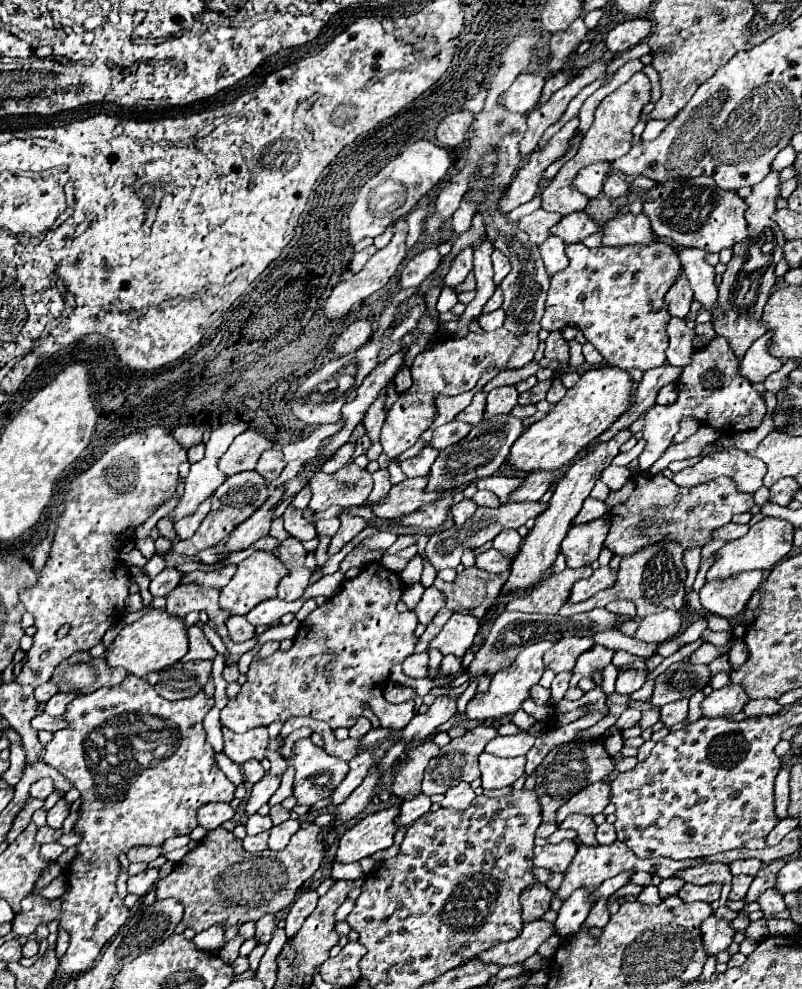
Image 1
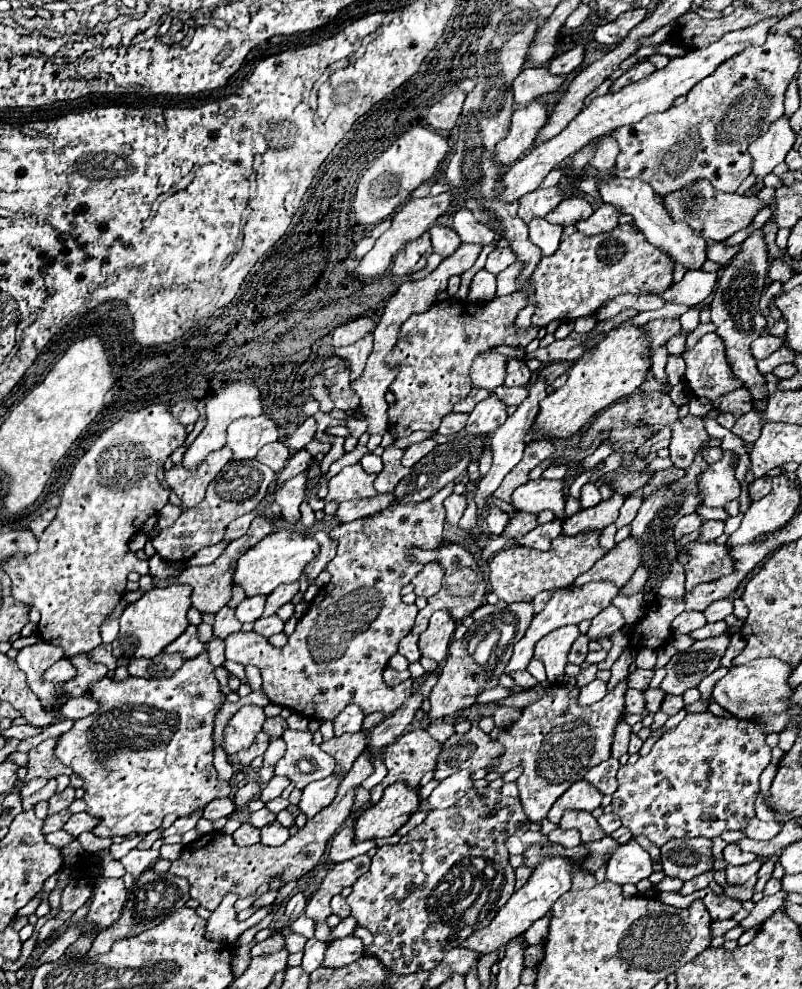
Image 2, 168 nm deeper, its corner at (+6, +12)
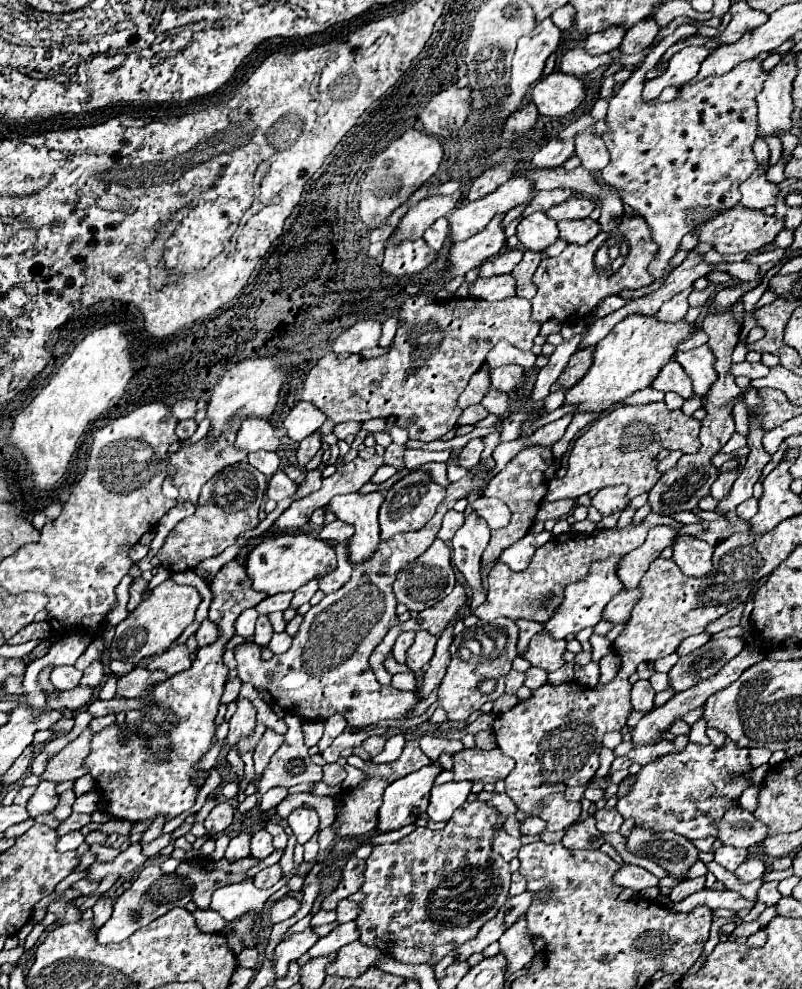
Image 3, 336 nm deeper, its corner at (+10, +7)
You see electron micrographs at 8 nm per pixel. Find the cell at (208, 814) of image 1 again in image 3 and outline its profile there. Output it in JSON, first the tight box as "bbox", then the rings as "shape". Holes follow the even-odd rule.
{"bbox":[203,801,233,835],"shape":[[[223,801],[209,813],[209,817],[205,819],[203,825],[211,835],[217,835],[217,833],[225,831],[231,825],[231,821],[233,821],[233,805],[229,801]]]}

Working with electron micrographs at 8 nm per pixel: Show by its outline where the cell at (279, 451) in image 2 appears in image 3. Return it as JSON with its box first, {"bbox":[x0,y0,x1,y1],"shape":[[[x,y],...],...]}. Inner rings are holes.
{"bbox":[247,451,281,477],"shape":[[[255,451],[255,453],[249,453],[247,461],[255,469],[265,473],[267,477],[271,477],[279,469],[279,465],[281,465],[281,459],[279,459],[279,455],[275,451]]]}

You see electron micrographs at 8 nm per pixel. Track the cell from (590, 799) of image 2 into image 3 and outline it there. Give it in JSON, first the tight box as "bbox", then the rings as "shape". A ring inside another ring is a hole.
{"bbox":[539,793,581,831],"shape":[[[563,793],[551,795],[545,799],[545,805],[539,813],[543,821],[547,821],[547,831],[559,831],[573,825],[581,815],[581,803],[565,799]]]}

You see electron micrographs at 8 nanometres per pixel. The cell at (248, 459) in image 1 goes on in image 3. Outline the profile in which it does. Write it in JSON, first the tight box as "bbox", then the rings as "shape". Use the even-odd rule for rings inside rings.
{"bbox":[235,419,279,451],"shape":[[[247,419],[241,423],[241,429],[237,431],[237,439],[235,439],[235,447],[237,449],[245,449],[245,451],[277,451],[279,447],[279,437],[275,433],[275,427],[269,421],[261,421],[261,419]]]}

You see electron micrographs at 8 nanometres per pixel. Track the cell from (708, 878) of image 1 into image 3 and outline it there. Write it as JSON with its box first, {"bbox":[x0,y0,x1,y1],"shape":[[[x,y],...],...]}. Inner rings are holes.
{"bbox":[627,827,699,881],"shape":[[[633,827],[631,835],[627,837],[627,849],[633,855],[655,861],[669,873],[669,877],[679,881],[687,877],[687,871],[699,859],[699,849],[689,839],[669,831],[655,833]]]}

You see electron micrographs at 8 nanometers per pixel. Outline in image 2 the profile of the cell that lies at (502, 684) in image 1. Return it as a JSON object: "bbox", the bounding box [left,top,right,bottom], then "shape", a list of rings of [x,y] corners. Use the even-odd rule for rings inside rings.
{"bbox":[505,580,619,674],"shape":[[[601,580],[601,582],[589,582],[589,584],[583,584],[583,586],[567,586],[567,588],[561,588],[553,594],[553,598],[547,602],[547,606],[533,618],[527,634],[515,644],[515,652],[505,668],[505,674],[511,674],[519,668],[527,668],[529,660],[533,658],[533,646],[537,644],[539,638],[543,638],[545,634],[549,634],[551,630],[555,628],[561,628],[561,626],[569,626],[569,624],[581,624],[583,620],[593,620],[603,608],[607,608],[611,604],[611,600],[619,594],[619,588],[609,582],[609,580]]]}

